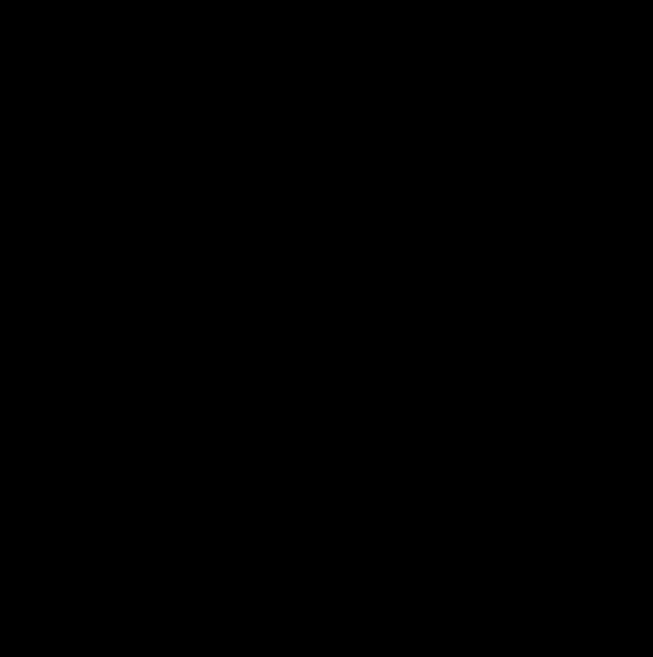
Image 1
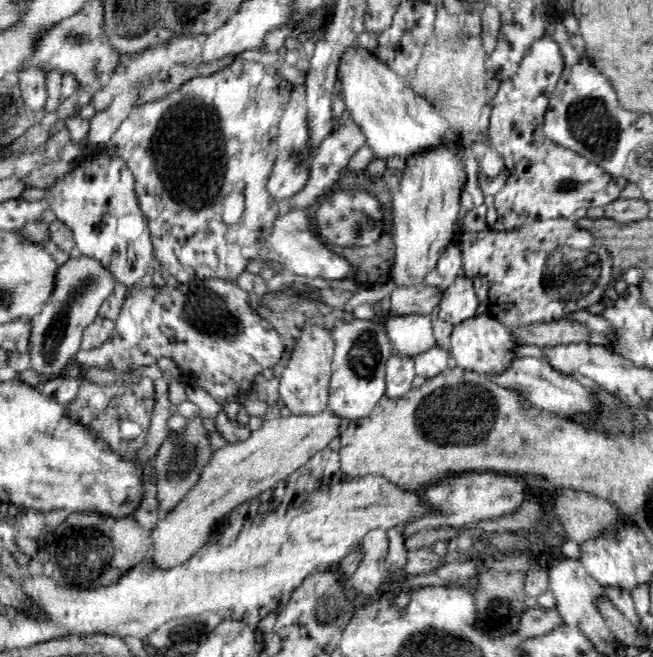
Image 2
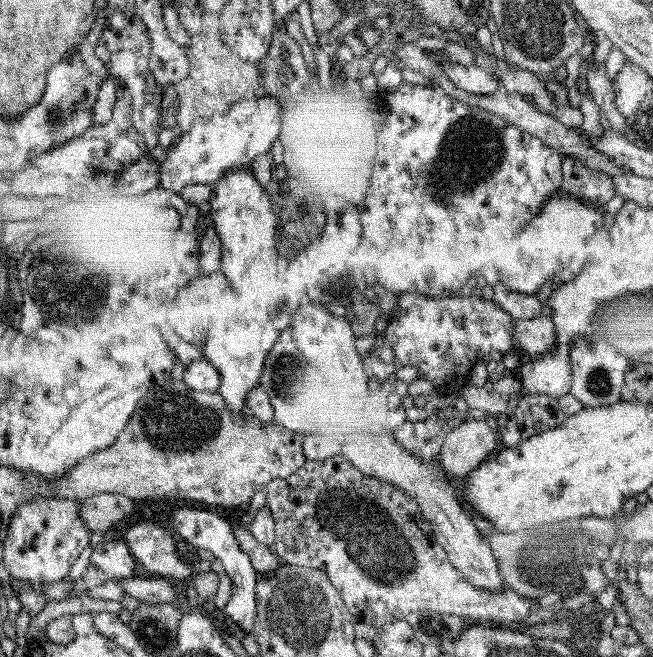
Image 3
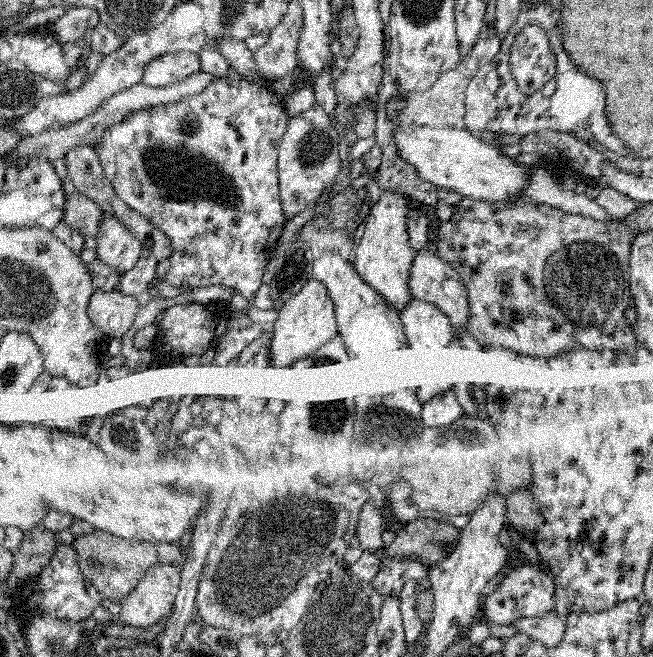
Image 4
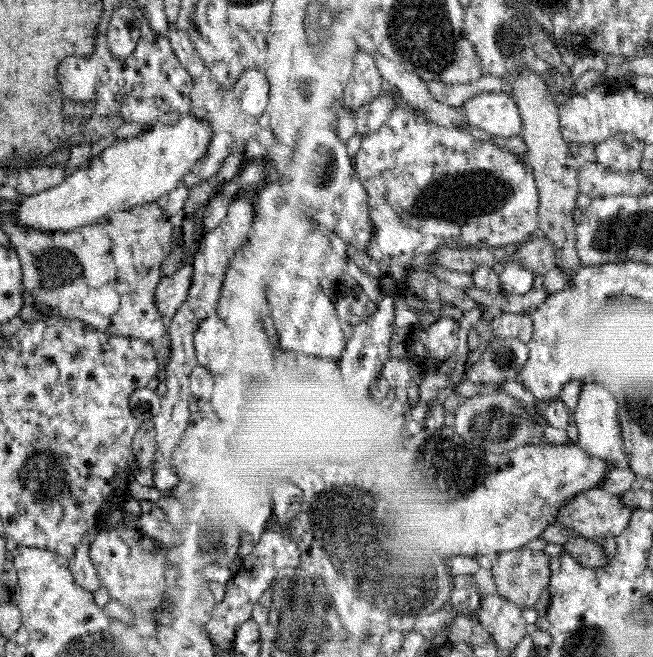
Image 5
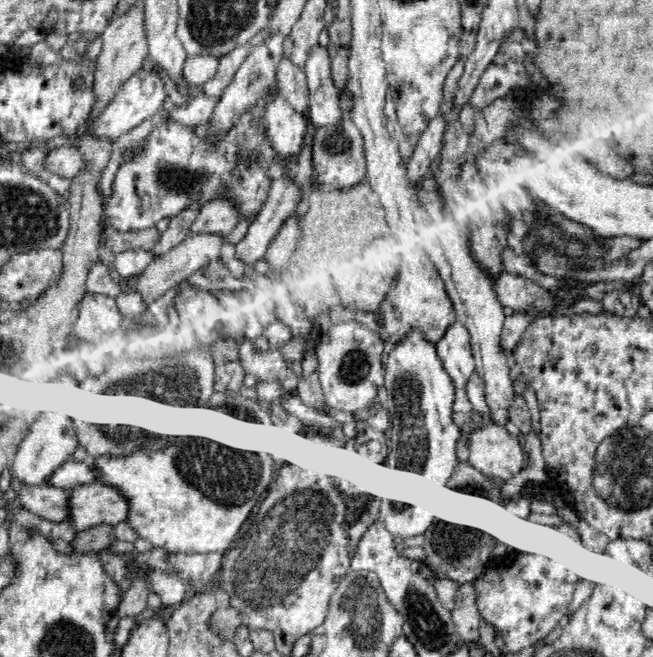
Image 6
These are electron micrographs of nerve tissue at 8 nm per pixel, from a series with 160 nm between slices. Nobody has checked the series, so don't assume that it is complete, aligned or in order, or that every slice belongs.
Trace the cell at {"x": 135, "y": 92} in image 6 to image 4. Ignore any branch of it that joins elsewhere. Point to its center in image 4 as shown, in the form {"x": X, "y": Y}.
{"x": 172, "y": 68}

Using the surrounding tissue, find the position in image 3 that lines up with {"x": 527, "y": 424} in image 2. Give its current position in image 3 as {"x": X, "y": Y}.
{"x": 110, "y": 445}

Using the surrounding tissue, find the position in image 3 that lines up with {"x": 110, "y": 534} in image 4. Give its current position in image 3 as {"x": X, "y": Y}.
{"x": 527, "y": 534}

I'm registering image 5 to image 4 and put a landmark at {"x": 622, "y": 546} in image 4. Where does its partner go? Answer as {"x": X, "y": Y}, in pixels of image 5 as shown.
{"x": 35, "y": 499}

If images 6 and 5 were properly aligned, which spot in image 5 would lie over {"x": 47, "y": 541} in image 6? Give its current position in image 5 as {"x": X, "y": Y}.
{"x": 608, "y": 543}

